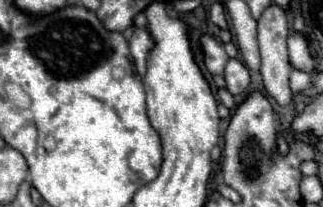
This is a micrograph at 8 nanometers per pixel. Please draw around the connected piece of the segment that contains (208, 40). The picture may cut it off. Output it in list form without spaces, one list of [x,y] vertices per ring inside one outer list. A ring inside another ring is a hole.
[[[205,35],[201,39],[203,43],[203,51],[205,51],[205,67],[209,69],[211,75],[223,75],[225,63],[229,61],[225,49],[221,47],[219,41],[215,41],[211,35]]]

